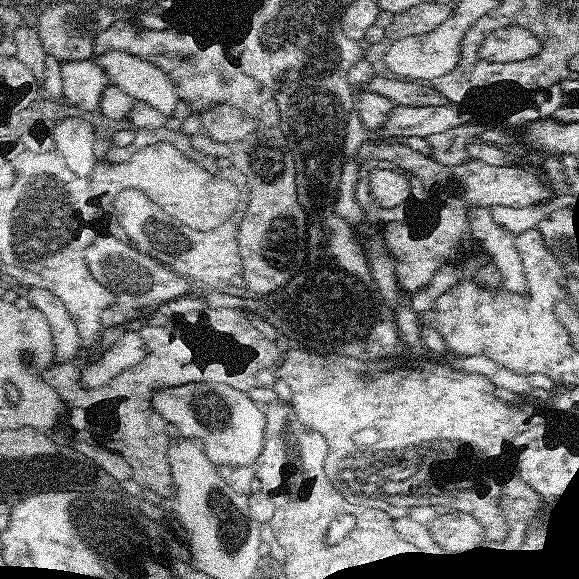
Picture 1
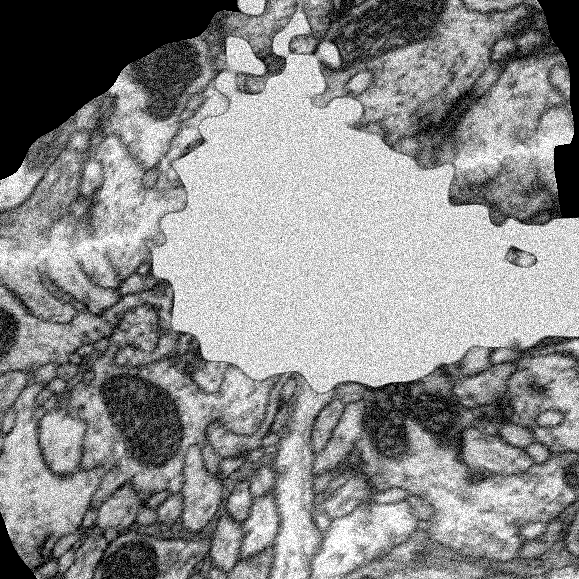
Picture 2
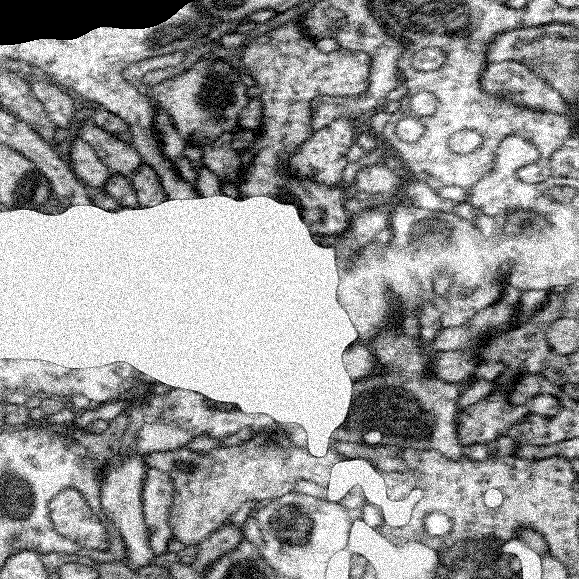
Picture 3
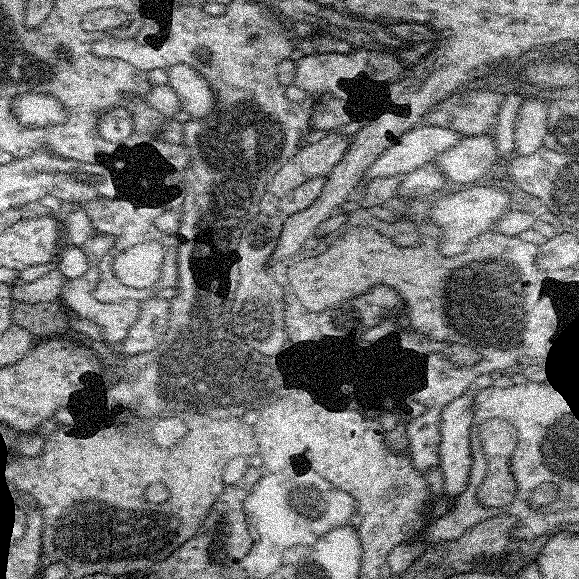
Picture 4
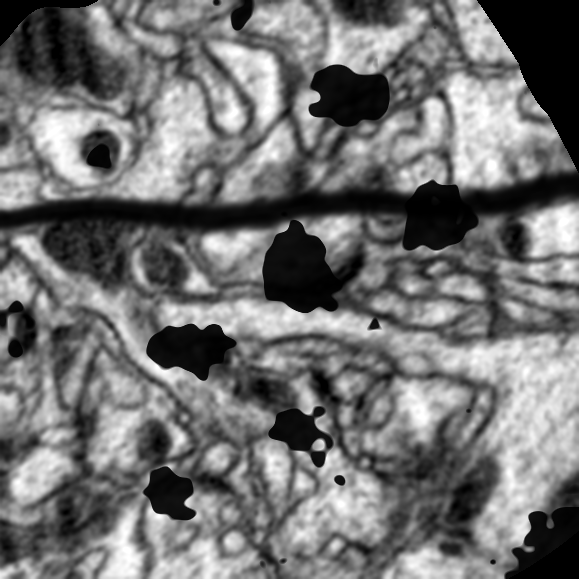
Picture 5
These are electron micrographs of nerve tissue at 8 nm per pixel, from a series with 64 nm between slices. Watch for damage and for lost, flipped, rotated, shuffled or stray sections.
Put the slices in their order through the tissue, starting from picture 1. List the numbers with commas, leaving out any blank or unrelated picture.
1, 4, 2, 5, 3

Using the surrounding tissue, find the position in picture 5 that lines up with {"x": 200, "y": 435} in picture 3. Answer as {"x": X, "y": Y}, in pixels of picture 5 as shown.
{"x": 213, "y": 197}

